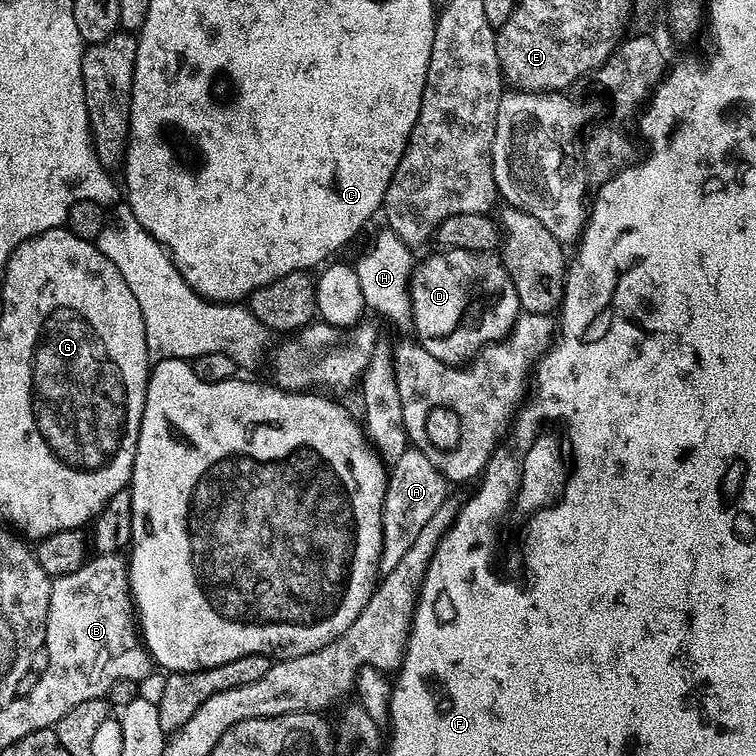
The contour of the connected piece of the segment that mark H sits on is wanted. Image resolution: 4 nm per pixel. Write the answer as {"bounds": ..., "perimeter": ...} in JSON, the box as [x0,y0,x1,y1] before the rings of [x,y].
{"bounds":[355,228,416,331],"perimeter":[[[389,228],[377,236],[374,246],[355,265],[362,287],[365,307],[390,320],[400,331],[415,329],[412,315],[411,285],[416,270],[416,258],[408,245],[401,242]]]}

